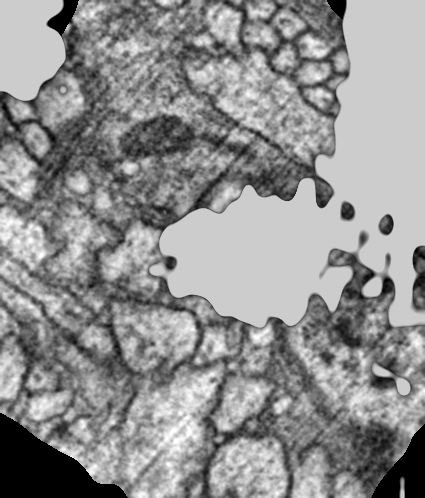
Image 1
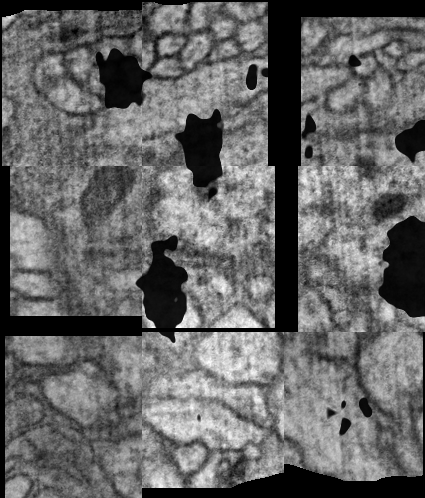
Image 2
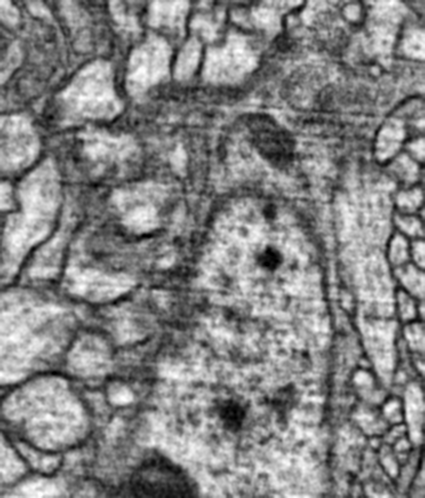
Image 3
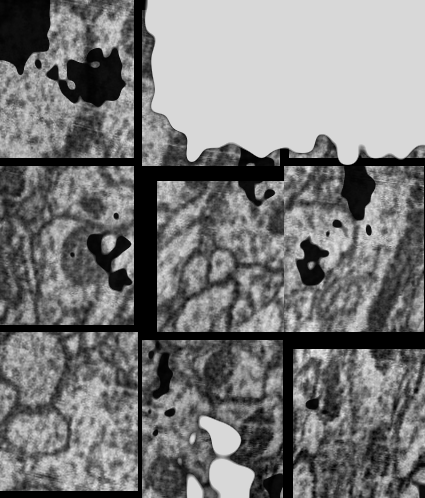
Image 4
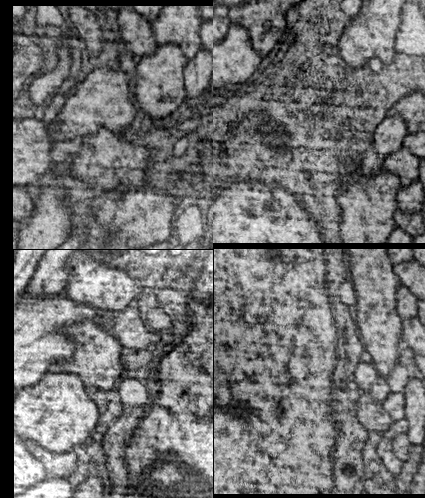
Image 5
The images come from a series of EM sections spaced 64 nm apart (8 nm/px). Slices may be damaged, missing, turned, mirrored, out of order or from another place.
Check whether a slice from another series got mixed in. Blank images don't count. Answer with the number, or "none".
4

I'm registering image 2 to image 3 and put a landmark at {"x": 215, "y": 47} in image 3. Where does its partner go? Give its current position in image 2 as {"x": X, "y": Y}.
{"x": 21, "y": 259}

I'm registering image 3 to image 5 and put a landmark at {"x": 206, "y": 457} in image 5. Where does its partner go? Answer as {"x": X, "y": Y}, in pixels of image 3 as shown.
{"x": 192, "y": 456}

